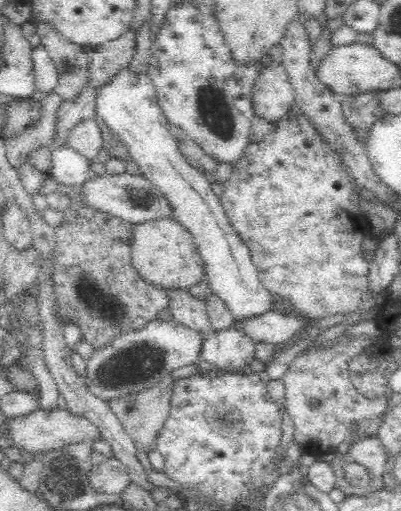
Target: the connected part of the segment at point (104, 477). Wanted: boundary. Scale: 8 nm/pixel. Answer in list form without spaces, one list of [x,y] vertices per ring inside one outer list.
[[[115,458],[92,465],[89,480],[96,490],[109,495],[122,494],[132,484],[129,469]]]

